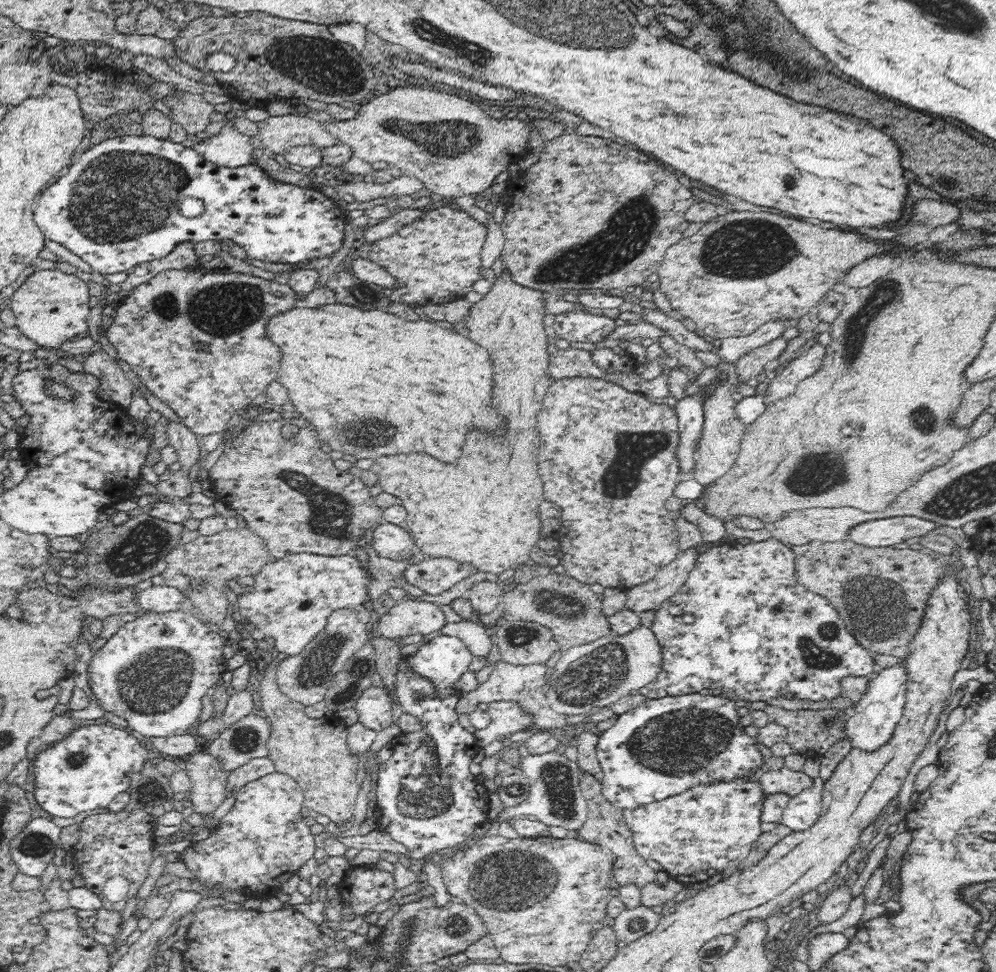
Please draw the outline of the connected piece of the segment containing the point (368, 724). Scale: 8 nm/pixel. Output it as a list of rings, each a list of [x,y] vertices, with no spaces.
[[[371,687],[361,690],[355,704],[358,721],[366,728],[376,732],[392,724],[392,701],[383,687]]]

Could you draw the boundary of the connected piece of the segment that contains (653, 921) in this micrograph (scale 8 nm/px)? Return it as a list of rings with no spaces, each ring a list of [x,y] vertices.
[[[641,905],[633,910],[624,910],[612,921],[616,939],[625,945],[652,932],[658,926],[660,914],[654,913],[650,907]]]

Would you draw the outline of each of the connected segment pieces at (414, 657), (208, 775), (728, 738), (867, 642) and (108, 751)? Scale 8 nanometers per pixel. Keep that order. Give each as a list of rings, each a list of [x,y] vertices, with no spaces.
[[[436,636],[428,643],[422,645],[416,653],[402,657],[397,665],[399,670],[409,668],[415,674],[420,674],[424,679],[430,679],[436,694],[436,698],[448,698],[449,694],[454,692],[459,686],[460,678],[469,673],[468,666],[472,662],[473,654],[470,649],[456,636]]]
[[[193,753],[187,755],[184,761],[191,780],[188,803],[198,814],[207,814],[211,818],[216,808],[227,797],[229,771],[224,770],[210,753]]]
[[[692,692],[646,699],[640,706],[617,715],[614,725],[599,735],[596,749],[602,767],[599,779],[607,801],[618,810],[632,810],[636,806],[682,794],[698,784],[732,782],[742,776],[761,773],[765,760],[758,749],[757,739],[746,734],[736,708],[733,700],[720,695]]]
[[[845,539],[844,541],[837,541],[830,544],[825,544],[821,541],[811,541],[809,544],[804,544],[803,546],[792,545],[790,546],[790,548],[795,553],[795,577],[797,578],[797,580],[802,585],[804,585],[806,589],[815,592],[816,594],[823,595],[832,603],[832,605],[834,605],[834,608],[836,608],[837,612],[843,619],[843,622],[845,623],[848,631],[850,631],[852,636],[856,638],[858,644],[860,644],[870,652],[870,655],[872,657],[875,657],[876,654],[885,654],[892,655],[895,658],[905,659],[908,656],[909,642],[917,633],[920,622],[922,622],[928,598],[930,598],[932,590],[934,590],[934,588],[938,586],[938,582],[940,582],[940,578],[942,578],[942,574],[944,574],[944,570],[946,570],[946,565],[942,565],[942,563],[940,563],[947,560],[946,554],[936,553],[934,551],[931,554],[923,554],[919,550],[910,548],[866,548],[860,545],[856,545],[856,543],[850,541],[849,539]]]
[[[112,724],[84,725],[73,730],[66,738],[42,747],[37,752],[36,760],[30,764],[29,774],[33,774],[30,778],[33,781],[34,802],[52,816],[60,818],[72,818],[80,812],[106,808],[115,796],[131,789],[128,774],[140,772],[148,758],[148,750],[140,743],[140,737],[128,728],[118,728]]]

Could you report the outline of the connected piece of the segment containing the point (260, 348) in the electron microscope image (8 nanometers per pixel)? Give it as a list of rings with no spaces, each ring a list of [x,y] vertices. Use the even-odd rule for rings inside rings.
[[[214,264],[195,267],[190,272],[184,269],[164,270],[154,276],[154,278],[150,278],[148,282],[133,288],[124,298],[126,299],[124,306],[115,310],[114,320],[108,324],[107,335],[110,344],[116,349],[119,358],[127,362],[128,366],[136,372],[136,376],[140,379],[141,384],[146,386],[160,402],[171,408],[178,415],[180,423],[184,424],[184,427],[187,427],[199,438],[215,433],[224,434],[232,416],[243,413],[250,404],[259,401],[259,395],[261,399],[268,385],[279,378],[279,362],[281,361],[282,353],[277,344],[270,344],[271,340],[267,336],[266,324],[273,316],[298,306],[302,300],[287,284],[280,284],[275,281],[229,270],[220,271]],[[196,342],[206,344],[206,348],[204,350],[196,350]]]

